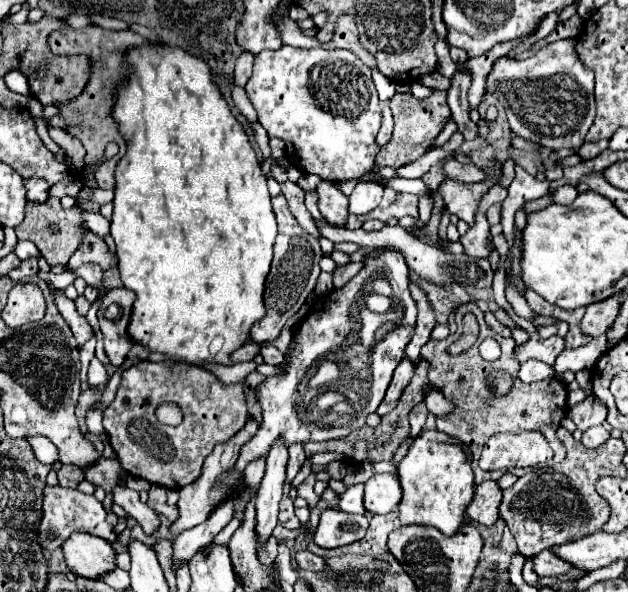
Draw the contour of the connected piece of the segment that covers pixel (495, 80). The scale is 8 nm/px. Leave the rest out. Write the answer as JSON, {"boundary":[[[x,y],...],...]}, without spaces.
{"boundary":[[[558,40],[554,44],[546,44],[542,50],[538,50],[534,56],[526,60],[516,60],[502,56],[494,62],[490,74],[486,76],[486,92],[494,94],[498,102],[506,108],[508,114],[508,124],[512,132],[520,138],[540,142],[542,146],[550,150],[560,150],[568,148],[578,152],[580,146],[584,144],[584,136],[588,128],[594,122],[596,116],[596,102],[594,102],[594,76],[590,68],[584,68],[576,56],[574,40]]]}

